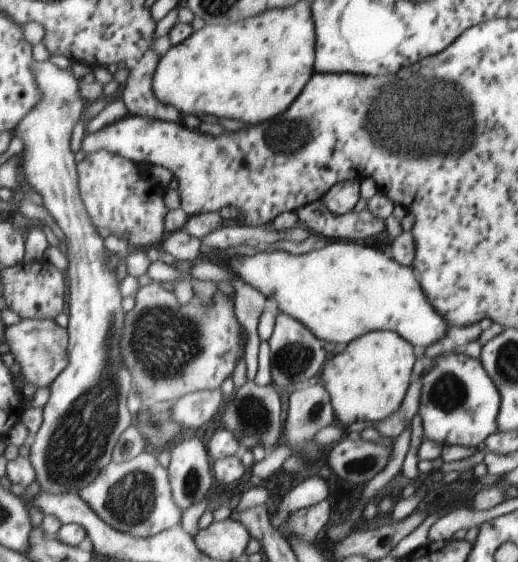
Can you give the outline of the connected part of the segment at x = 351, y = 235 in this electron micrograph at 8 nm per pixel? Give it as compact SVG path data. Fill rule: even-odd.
M321 199L301 208L297 215L305 227L327 242L332 239L357 241L384 230L383 220L371 215L366 208L358 213L347 212L337 216L325 207Z

